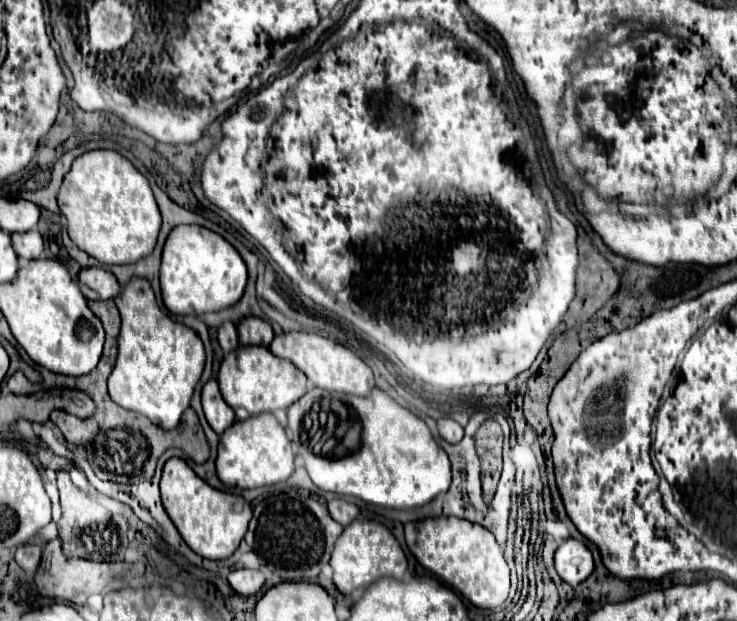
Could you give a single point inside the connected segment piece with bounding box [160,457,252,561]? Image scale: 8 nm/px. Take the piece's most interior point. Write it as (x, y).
(212, 523)

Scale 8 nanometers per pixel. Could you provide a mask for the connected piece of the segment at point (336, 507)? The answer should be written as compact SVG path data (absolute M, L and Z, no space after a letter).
M334 499L328 503L328 509L330 509L330 515L334 521L338 521L340 525L350 525L356 517L358 517L358 507L348 503L348 501L340 501L340 499Z

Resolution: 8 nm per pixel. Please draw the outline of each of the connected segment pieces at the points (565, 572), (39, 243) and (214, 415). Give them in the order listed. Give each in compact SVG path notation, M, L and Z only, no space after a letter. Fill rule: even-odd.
M576 539L564 541L554 555L554 565L558 575L572 587L582 583L594 571L592 551Z
M32 229L28 233L12 235L12 243L14 243L14 249L16 249L18 257L24 259L24 261L38 259L44 253L44 241L42 241L42 235L38 233L38 229Z
M210 379L202 389L202 407L204 407L204 415L206 415L208 425L218 435L222 435L236 421L232 407L228 407L226 401L222 399L222 393L220 393L218 383L214 379Z

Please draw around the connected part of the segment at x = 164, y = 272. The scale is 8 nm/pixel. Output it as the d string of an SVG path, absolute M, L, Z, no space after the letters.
M178 225L166 239L160 267L162 301L172 315L204 315L236 305L246 289L246 263L218 233L198 225Z

